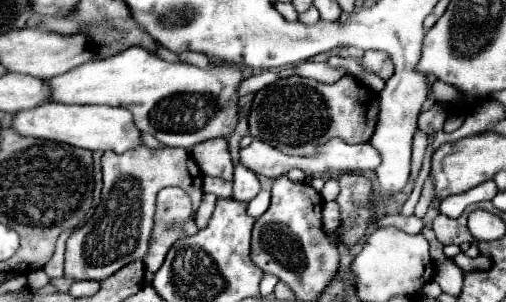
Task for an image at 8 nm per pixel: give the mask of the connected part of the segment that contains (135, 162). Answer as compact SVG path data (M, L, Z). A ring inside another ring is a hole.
M141 145L121 155L105 151L101 157L101 165L103 165L101 203L95 215L67 239L65 277L71 277L75 281L83 279L103 281L121 267L145 257L153 229L155 197L157 191L165 187L181 187L185 193L189 193L191 199L195 199L193 217L183 225L183 229L187 235L197 233L195 211L203 197L201 189L203 175L187 149L167 149L167 147L149 149Z

